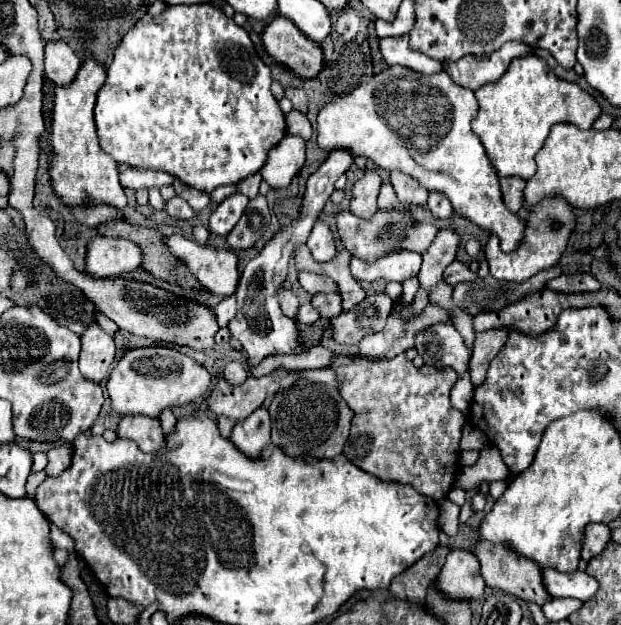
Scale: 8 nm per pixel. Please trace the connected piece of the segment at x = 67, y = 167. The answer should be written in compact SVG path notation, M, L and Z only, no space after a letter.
M85 51L77 77L69 85L55 87L55 107L53 107L53 125L51 125L51 147L55 159L49 175L53 181L53 191L57 193L63 205L107 203L119 209L127 205L127 197L119 183L117 163L99 147L95 131L93 107L97 91L101 89L105 79L107 73L103 65L91 53Z

